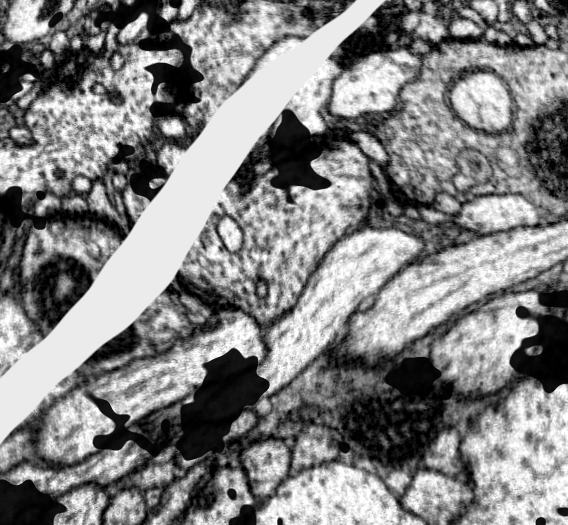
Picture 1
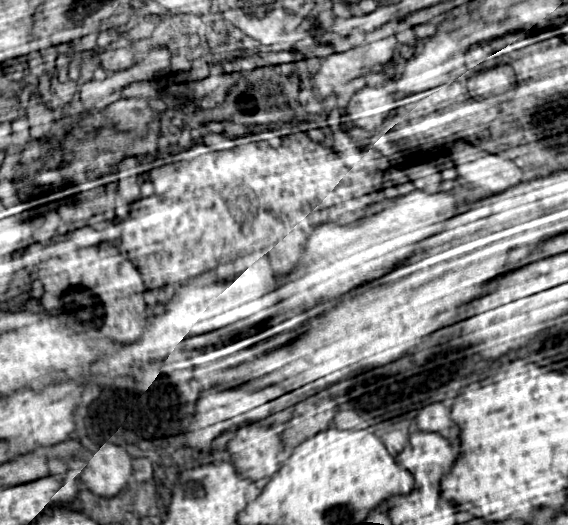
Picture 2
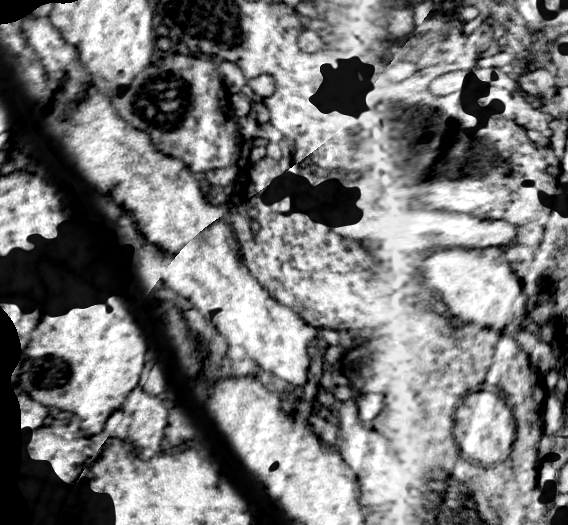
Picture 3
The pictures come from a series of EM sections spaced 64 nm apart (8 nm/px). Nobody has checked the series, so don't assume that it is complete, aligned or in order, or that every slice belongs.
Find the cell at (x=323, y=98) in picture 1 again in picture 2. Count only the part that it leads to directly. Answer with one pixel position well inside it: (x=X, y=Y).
(x=378, y=49)

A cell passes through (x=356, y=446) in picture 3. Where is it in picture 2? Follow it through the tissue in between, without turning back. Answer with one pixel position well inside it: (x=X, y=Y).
(x=493, y=172)

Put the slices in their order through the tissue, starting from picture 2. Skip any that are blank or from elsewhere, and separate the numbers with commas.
2, 1, 3

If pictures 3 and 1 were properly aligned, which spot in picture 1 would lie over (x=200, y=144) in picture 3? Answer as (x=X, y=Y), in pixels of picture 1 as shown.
(x=157, y=321)

